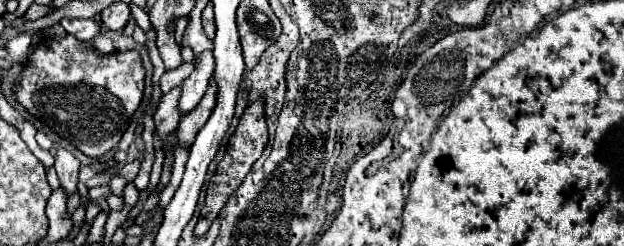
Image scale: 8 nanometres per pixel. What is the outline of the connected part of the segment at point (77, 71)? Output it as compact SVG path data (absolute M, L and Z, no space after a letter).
M74 36L64 38L47 38L36 48L30 50L28 64L22 76L16 82L16 100L34 116L44 120L50 128L58 132L60 138L74 144L80 152L90 158L98 158L114 148L128 128L128 120L132 118L134 110L138 108L142 94L144 94L144 66L140 62L138 52L118 52L112 56L96 54L84 42L78 42Z

